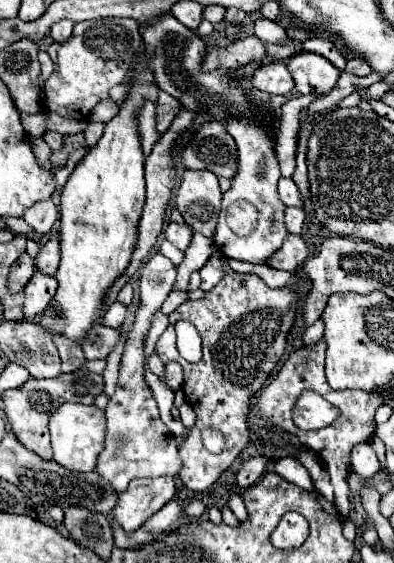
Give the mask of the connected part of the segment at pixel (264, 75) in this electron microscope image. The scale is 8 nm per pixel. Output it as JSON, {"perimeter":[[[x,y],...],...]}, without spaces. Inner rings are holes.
{"perimeter":[[[272,61],[258,67],[252,77],[252,83],[258,91],[270,93],[270,95],[288,95],[294,89],[292,73],[282,61]]]}

